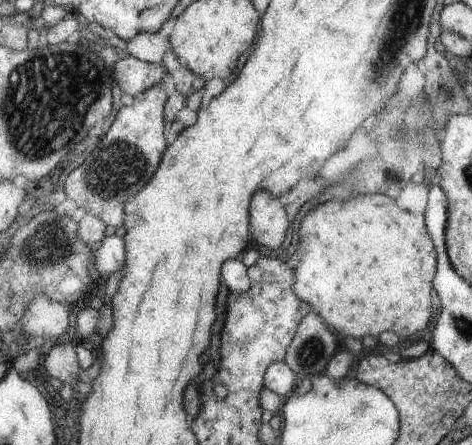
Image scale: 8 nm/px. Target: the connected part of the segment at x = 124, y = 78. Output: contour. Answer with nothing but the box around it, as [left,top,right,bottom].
[114,56,166,98]

